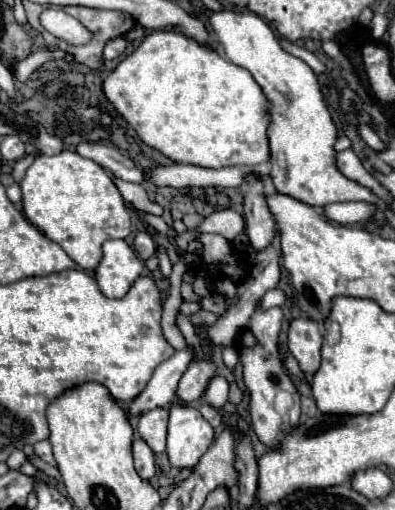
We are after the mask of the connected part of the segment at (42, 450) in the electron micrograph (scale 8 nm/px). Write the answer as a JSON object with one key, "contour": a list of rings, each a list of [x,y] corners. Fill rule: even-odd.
{"contour":[[[48,440],[38,442],[38,444],[34,446],[34,452],[36,452],[38,458],[42,458],[44,462],[48,462],[50,466],[56,466],[56,460],[54,460],[54,456],[52,456],[52,446],[50,446]]]}

